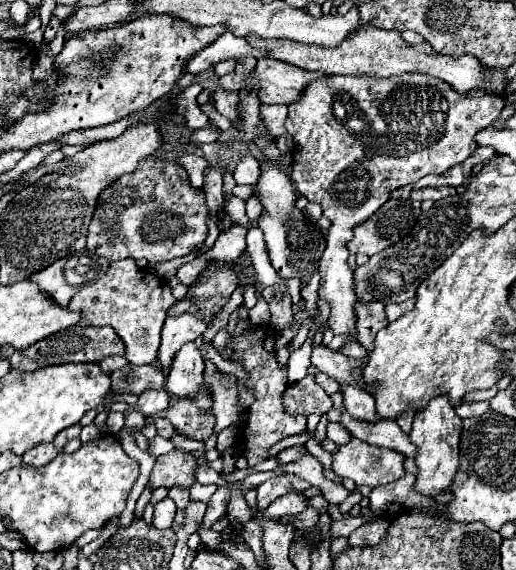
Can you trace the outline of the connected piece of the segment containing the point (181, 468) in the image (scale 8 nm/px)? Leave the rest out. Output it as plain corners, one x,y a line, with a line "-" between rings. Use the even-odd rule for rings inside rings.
170,451
168,455
162,455
156,459
152,475
148,485
152,489
156,487
184,487
188,489
196,477
194,477
194,469
198,469
200,465
196,463
196,457
192,453
182,453
182,451

